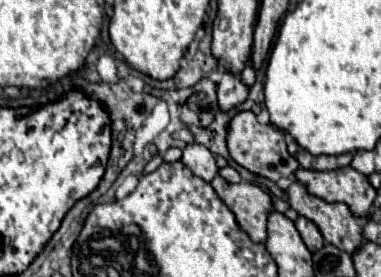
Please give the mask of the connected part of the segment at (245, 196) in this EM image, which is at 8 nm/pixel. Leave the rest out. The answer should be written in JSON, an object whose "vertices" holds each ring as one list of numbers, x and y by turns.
{"vertices":[[221,176,211,180,213,190,235,214,239,226,251,236,253,242,265,242,267,238,267,214,271,212,271,198,253,184,231,184]]}

